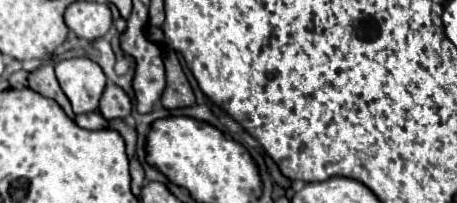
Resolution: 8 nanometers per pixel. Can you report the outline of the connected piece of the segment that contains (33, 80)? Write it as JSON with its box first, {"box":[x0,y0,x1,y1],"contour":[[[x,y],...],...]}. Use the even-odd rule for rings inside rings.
{"box":[28,65,76,119],"contour":[[[44,65],[44,67],[40,67],[38,71],[34,71],[34,73],[30,75],[30,79],[28,79],[28,87],[34,89],[34,91],[38,91],[38,93],[42,93],[44,97],[50,97],[50,99],[58,101],[58,105],[64,109],[64,113],[66,113],[70,119],[76,119],[76,115],[72,113],[70,103],[68,103],[66,95],[62,93],[62,89],[60,89],[60,85],[58,85],[52,69],[54,69],[52,65]]]}

